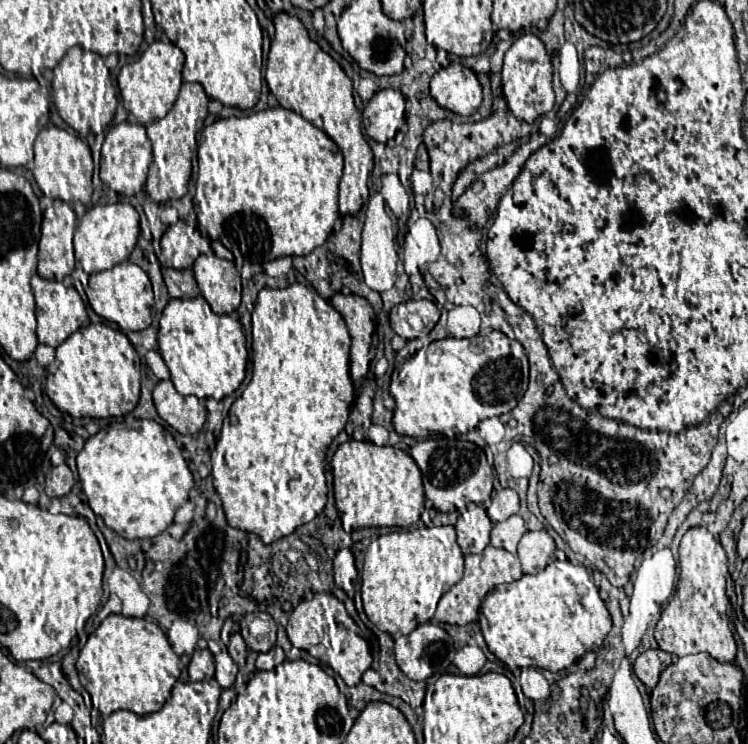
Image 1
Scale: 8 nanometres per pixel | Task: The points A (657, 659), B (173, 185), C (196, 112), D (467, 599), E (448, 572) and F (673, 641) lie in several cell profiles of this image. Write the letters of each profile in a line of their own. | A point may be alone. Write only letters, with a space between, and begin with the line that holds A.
A
B C
D
E
F

